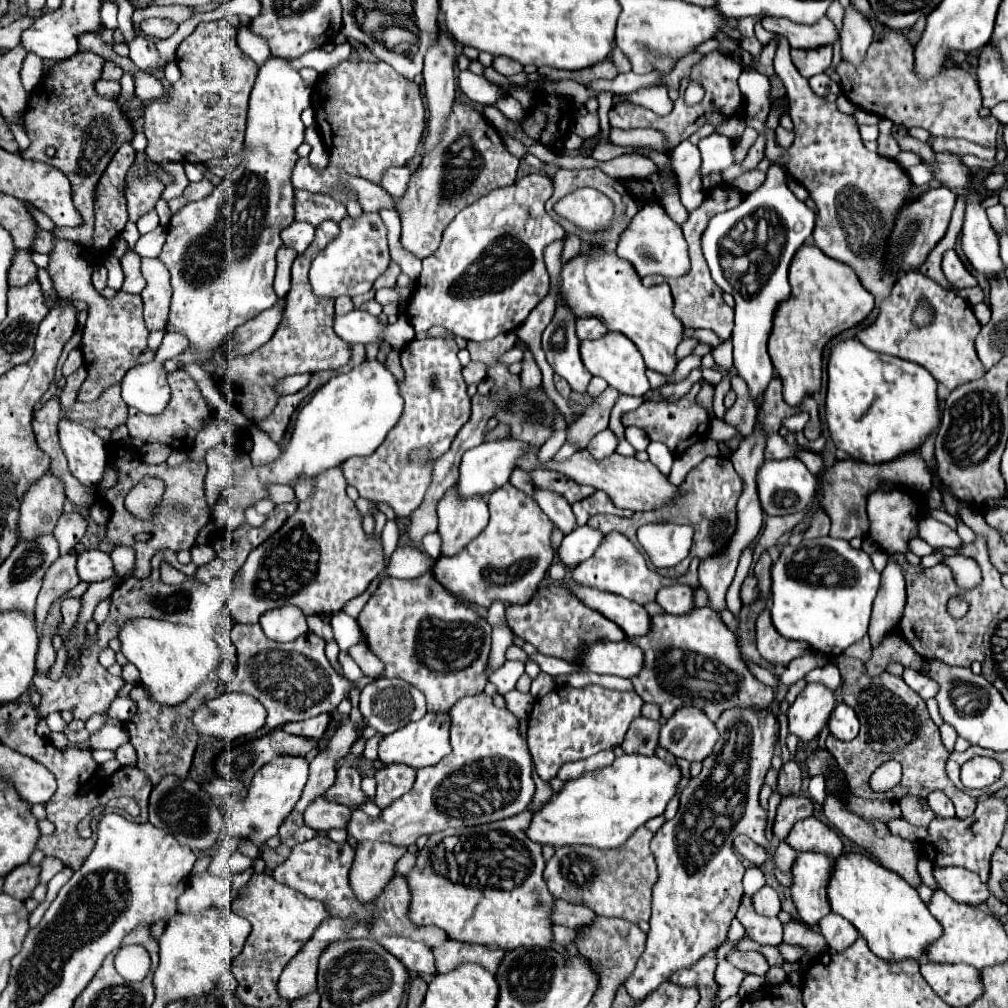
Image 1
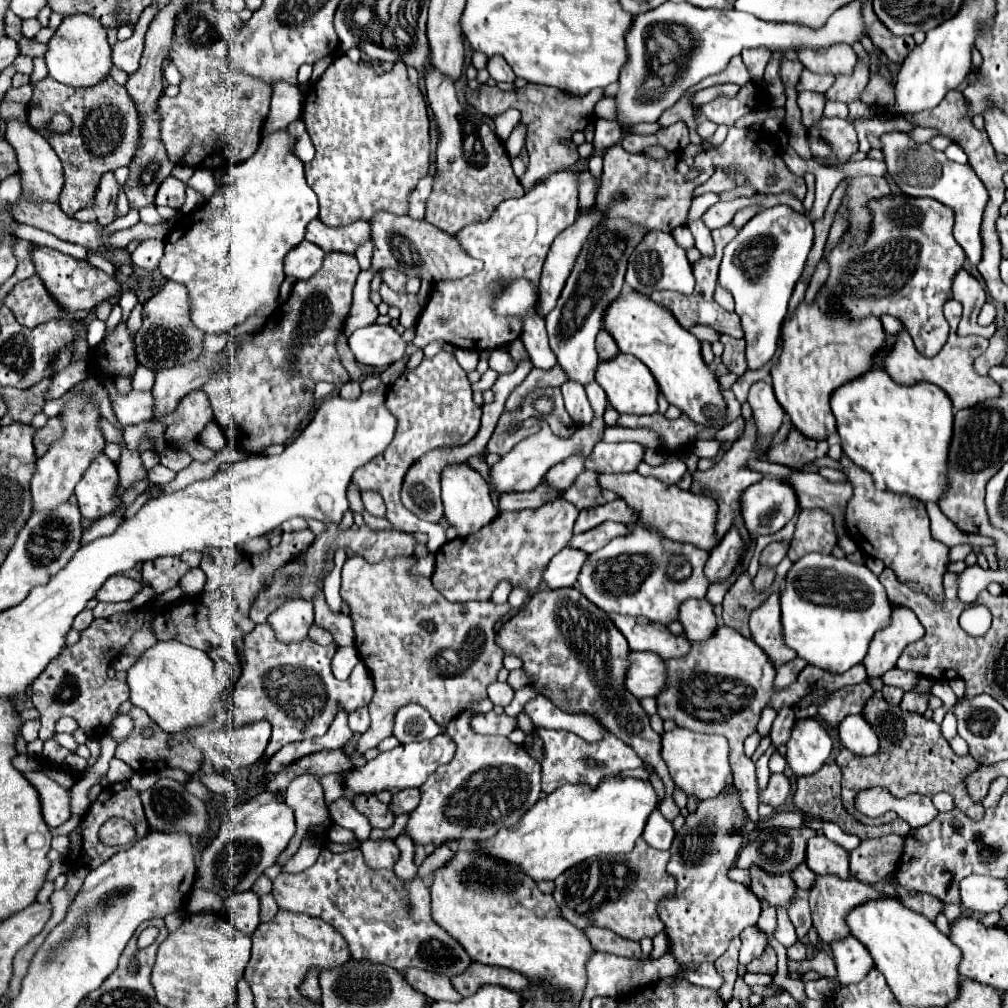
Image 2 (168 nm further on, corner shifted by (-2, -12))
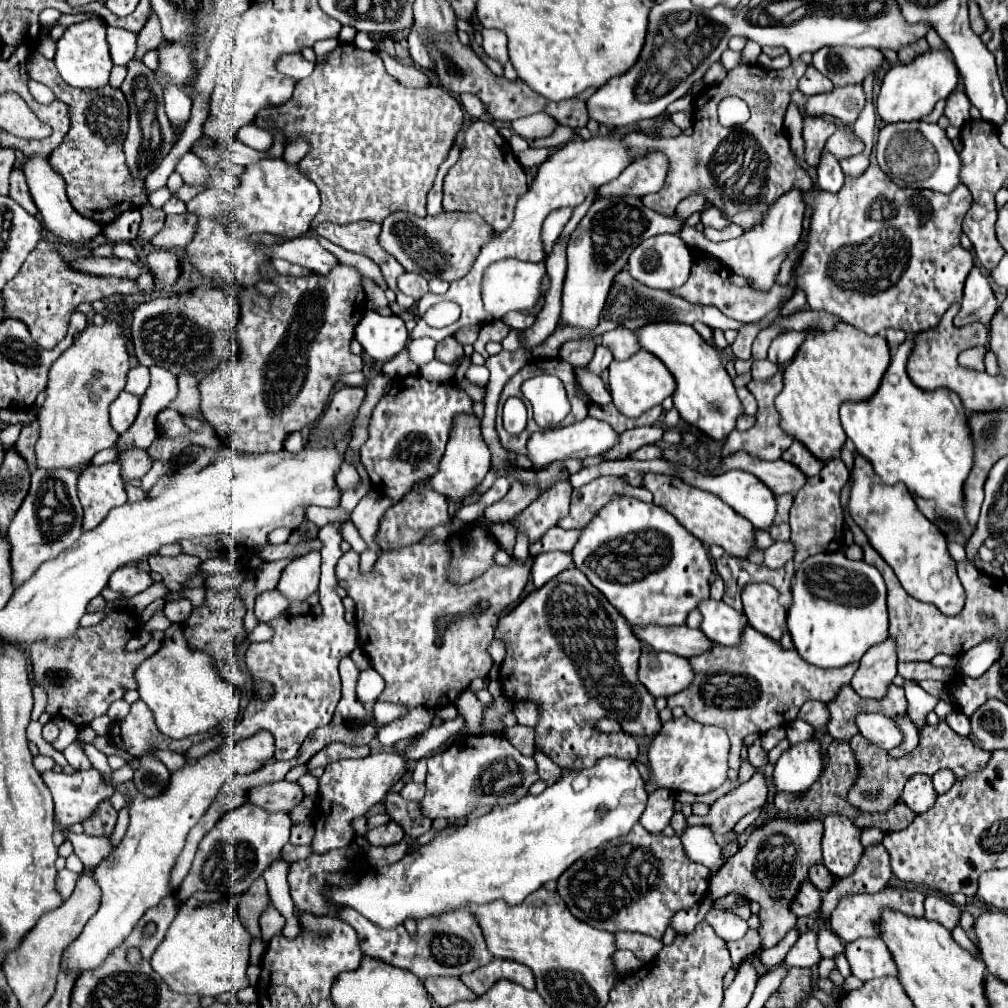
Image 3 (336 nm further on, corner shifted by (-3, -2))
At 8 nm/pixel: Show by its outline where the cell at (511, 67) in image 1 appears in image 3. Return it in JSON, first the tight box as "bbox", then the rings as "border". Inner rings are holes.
{"bbox":[482,30,508,64],"border":[[[482,30],[482,36],[484,36],[484,42],[482,42],[482,48],[484,52],[498,60],[500,64],[506,64],[508,62],[508,50],[506,50],[506,34],[500,32],[500,30]]]}

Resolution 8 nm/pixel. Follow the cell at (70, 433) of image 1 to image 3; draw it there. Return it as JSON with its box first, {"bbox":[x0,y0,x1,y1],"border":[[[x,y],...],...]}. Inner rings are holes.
{"bbox":[78,462,126,530],"border":[[[108,462],[102,466],[84,468],[78,480],[78,496],[84,508],[82,528],[92,530],[112,508],[126,504],[120,464]]]}

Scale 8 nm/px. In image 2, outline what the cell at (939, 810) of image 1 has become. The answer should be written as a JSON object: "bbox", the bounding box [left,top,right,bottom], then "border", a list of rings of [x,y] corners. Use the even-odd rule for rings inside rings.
{"bbox":[933,794,955,812],"border":[[[937,794],[937,796],[933,796],[933,804],[935,804],[935,808],[939,812],[951,812],[955,808],[953,798],[949,794]]]}

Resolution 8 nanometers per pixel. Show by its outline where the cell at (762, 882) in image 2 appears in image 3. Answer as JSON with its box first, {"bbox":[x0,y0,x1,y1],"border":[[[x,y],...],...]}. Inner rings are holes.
{"bbox":[792,882,822,916],"border":[[[804,882],[804,888],[800,888],[800,896],[796,896],[796,904],[792,904],[792,912],[796,916],[814,916],[820,912],[822,894],[812,882]]]}

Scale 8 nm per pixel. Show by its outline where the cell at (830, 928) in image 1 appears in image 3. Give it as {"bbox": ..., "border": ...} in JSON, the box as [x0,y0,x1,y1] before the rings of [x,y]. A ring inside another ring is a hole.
{"bbox":[846,938,898,982],"border":[[[864,938],[846,944],[846,958],[850,962],[852,974],[864,982],[882,976],[898,976],[896,962],[880,938]]]}

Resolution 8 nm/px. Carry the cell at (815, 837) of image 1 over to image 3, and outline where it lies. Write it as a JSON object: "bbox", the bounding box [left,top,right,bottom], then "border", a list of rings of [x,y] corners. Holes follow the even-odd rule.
{"bbox":[822,816,864,878],"border":[[[828,816],[824,820],[824,836],[822,836],[822,850],[824,850],[824,866],[836,876],[846,878],[852,876],[864,848],[860,844],[860,828],[856,828],[844,816]]]}

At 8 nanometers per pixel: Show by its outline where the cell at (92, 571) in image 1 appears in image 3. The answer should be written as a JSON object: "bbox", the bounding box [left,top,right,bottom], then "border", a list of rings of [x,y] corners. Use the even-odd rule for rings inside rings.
{"bbox":[108,564,154,598],"border":[[[128,564],[128,566],[122,566],[118,568],[112,576],[110,576],[110,582],[108,586],[116,592],[120,592],[124,598],[130,598],[134,594],[140,594],[144,592],[148,586],[152,586],[154,580],[148,572],[142,572],[140,568]]]}

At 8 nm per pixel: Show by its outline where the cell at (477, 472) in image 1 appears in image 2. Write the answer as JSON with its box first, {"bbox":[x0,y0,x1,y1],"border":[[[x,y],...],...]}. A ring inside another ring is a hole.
{"bbox":[489,426,603,496],"border":[[[541,426],[541,430],[529,438],[525,438],[523,442],[519,442],[511,452],[503,454],[501,460],[497,464],[491,466],[489,470],[489,490],[497,496],[507,494],[507,492],[525,492],[525,490],[533,490],[541,478],[547,474],[547,470],[559,462],[563,462],[563,458],[581,452],[585,456],[589,456],[589,452],[593,450],[593,446],[599,442],[603,430],[577,430],[571,438],[557,438],[549,426]]]}

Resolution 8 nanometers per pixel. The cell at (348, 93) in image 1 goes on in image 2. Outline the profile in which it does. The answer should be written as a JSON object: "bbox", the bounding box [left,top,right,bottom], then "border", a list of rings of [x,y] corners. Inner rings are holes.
{"bbox":[301,56,429,226],"border":[[[339,56],[327,70],[325,74],[311,84],[305,102],[303,102],[303,114],[301,114],[307,132],[315,144],[315,158],[313,162],[305,164],[305,178],[307,184],[313,188],[313,192],[319,198],[319,220],[325,222],[327,226],[345,226],[351,224],[355,220],[371,220],[371,214],[375,214],[375,210],[387,210],[393,214],[407,214],[407,194],[415,188],[415,182],[419,182],[419,178],[423,178],[429,170],[429,120],[427,120],[427,102],[423,98],[423,94],[419,92],[417,86],[413,86],[407,78],[407,68],[403,66],[403,62],[395,64],[393,70],[385,72],[385,74],[377,74],[371,66],[365,64],[353,64],[347,56]]]}

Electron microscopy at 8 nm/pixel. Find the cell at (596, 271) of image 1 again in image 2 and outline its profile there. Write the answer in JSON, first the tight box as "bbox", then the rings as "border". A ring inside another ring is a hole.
{"bbox":[603,286,725,428],"border":[[[625,286],[623,292],[605,308],[603,328],[613,336],[621,352],[637,356],[651,370],[669,404],[681,408],[681,412],[693,418],[693,422],[713,428],[723,426],[725,402],[717,376],[707,364],[703,364],[699,340],[691,332],[683,330],[683,326],[679,326],[669,308]]]}

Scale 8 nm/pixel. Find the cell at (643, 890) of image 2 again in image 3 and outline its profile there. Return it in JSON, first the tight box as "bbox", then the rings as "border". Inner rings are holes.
{"bbox":[558,824,710,940],"border":[[[634,824],[634,828],[612,842],[606,842],[598,846],[596,850],[586,852],[564,876],[558,880],[558,894],[566,902],[568,910],[582,922],[606,930],[606,932],[640,932],[646,936],[652,936],[656,940],[662,938],[664,930],[670,926],[672,916],[678,910],[688,910],[694,904],[702,902],[708,894],[710,884],[710,870],[702,864],[690,862],[684,854],[682,842],[678,836],[666,838],[662,834],[652,834],[644,830],[640,824]]]}

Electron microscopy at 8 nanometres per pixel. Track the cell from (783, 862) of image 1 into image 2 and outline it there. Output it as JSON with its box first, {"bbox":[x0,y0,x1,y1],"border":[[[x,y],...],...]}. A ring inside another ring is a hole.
{"bbox":[791,864,815,890],"border":[[[799,864],[791,870],[791,878],[795,880],[795,886],[797,888],[803,888],[803,890],[809,890],[811,888],[811,882],[815,880],[815,874],[807,868],[807,864]]]}

